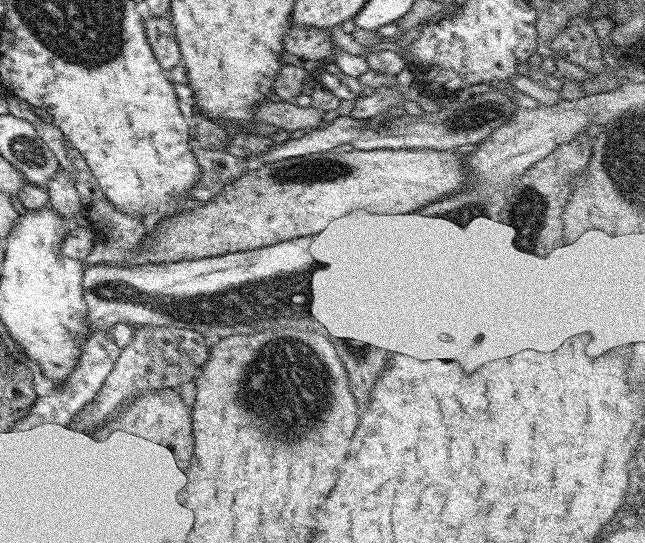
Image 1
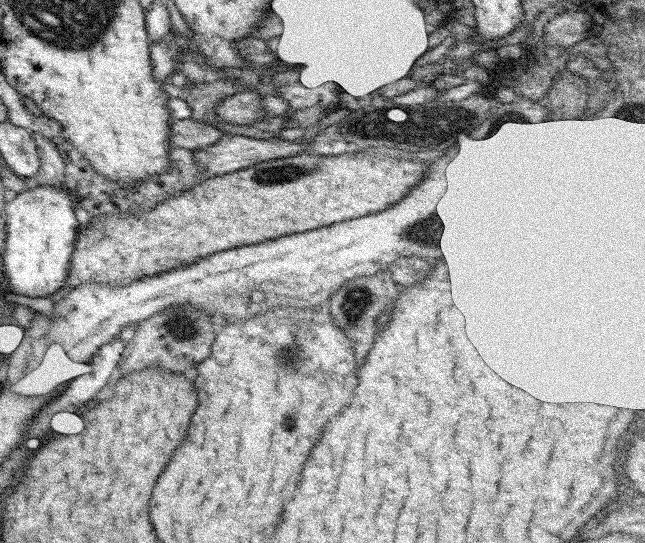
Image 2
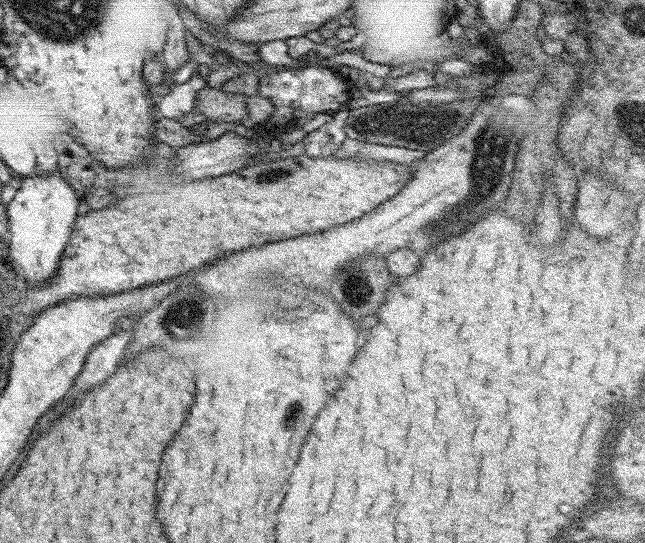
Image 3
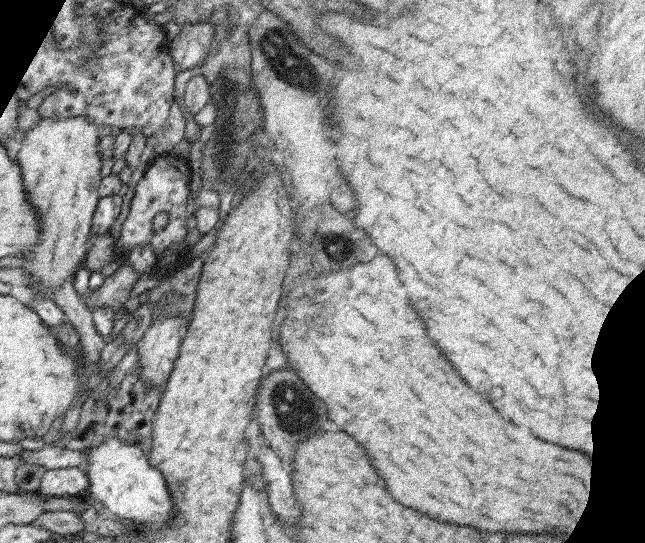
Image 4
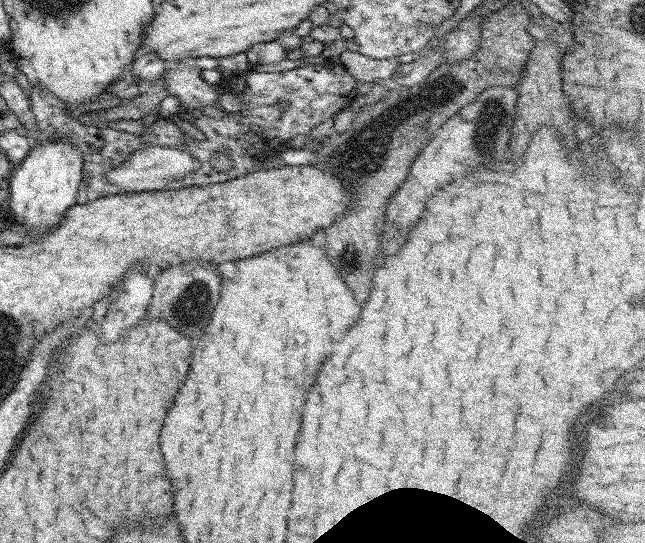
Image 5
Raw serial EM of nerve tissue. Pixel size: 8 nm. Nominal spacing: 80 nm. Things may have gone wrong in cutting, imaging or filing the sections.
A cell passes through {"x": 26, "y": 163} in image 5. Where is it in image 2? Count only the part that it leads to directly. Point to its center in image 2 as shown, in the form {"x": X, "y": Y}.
{"x": 41, "y": 225}

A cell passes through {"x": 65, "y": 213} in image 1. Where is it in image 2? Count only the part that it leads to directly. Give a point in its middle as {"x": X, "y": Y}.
{"x": 52, "y": 173}

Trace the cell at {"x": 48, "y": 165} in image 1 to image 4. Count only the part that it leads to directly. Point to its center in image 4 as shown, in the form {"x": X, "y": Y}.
{"x": 75, "y": 481}

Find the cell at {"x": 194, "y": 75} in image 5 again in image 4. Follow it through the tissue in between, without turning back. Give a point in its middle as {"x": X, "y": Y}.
{"x": 114, "y": 292}

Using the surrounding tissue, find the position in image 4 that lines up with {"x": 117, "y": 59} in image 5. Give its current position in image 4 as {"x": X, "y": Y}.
{"x": 37, "y": 348}

